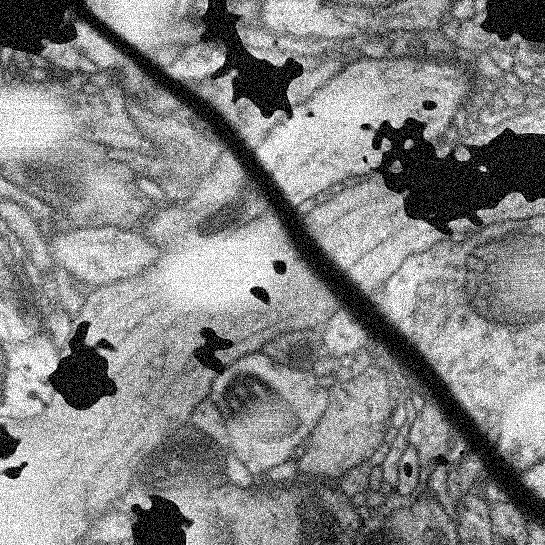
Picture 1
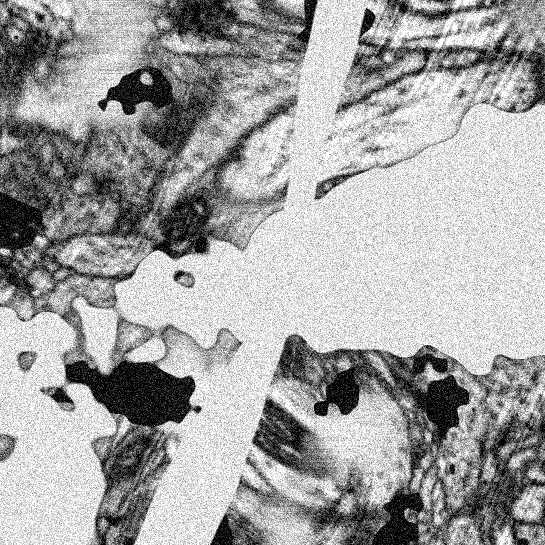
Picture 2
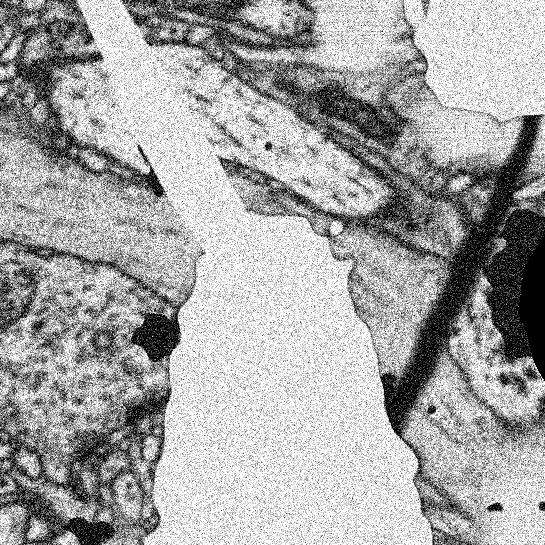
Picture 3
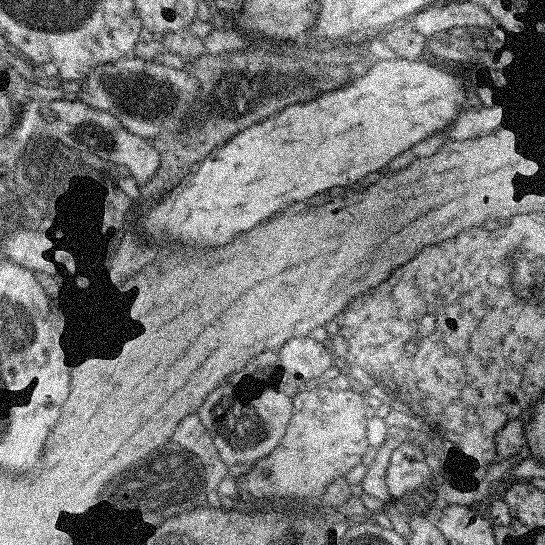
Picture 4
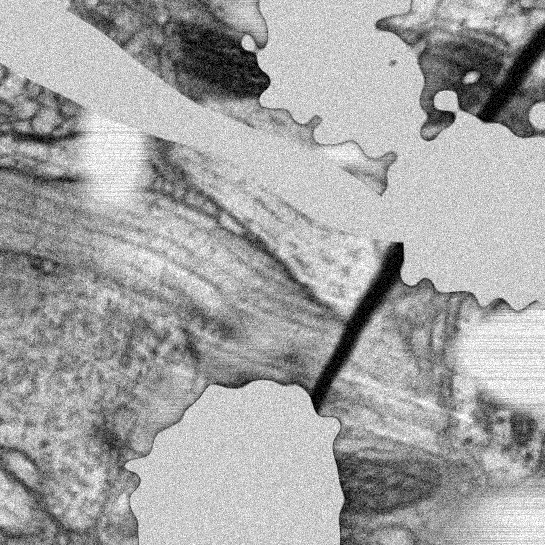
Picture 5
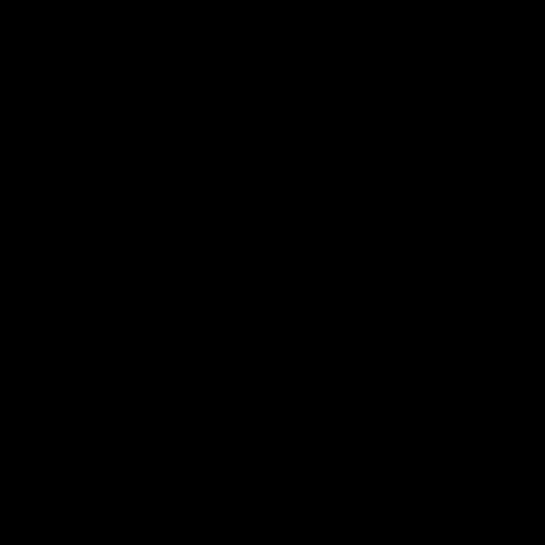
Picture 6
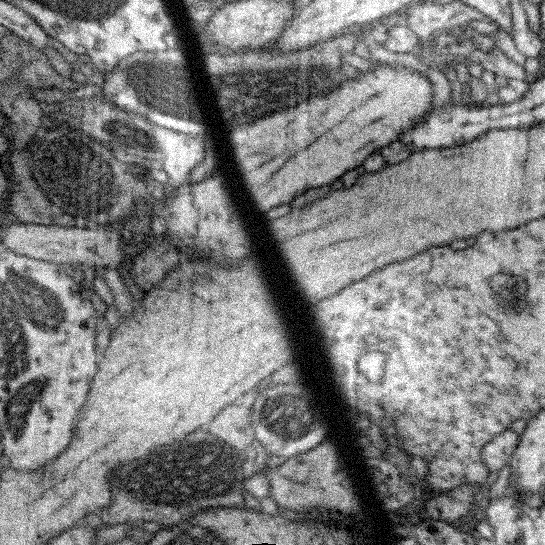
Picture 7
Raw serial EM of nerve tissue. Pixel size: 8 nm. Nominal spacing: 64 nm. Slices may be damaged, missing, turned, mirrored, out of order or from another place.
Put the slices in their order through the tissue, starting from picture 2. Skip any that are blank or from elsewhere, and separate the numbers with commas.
2, 1, 3, 4, 7, 5

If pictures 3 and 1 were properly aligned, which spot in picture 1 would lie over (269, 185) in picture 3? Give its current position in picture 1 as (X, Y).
(315, 207)

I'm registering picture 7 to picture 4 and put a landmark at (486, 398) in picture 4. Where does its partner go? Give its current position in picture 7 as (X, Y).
(468, 417)

